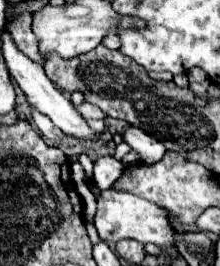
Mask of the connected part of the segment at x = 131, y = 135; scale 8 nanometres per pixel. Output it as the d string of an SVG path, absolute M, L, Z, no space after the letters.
M129 126L121 136L123 136L123 142L127 142L141 156L143 164L153 164L161 160L165 154L165 146L151 134L145 134L141 128Z

